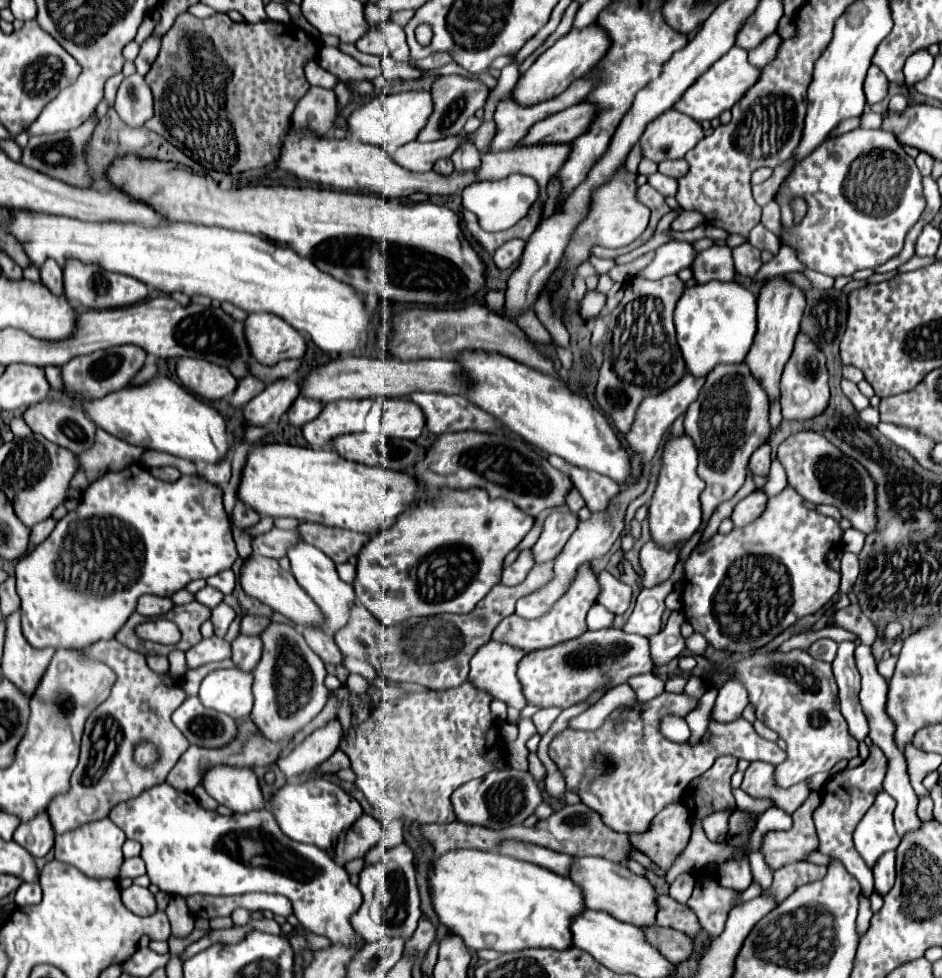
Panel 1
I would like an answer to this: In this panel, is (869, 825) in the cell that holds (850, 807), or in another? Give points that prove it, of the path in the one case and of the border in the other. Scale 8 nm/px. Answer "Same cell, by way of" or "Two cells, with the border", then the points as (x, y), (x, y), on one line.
Two cells, with the border (872, 869), (866, 864), (863, 856), (855, 847), (853, 833), (860, 820), (864, 817), (864, 814), (874, 804), (876, 796), (883, 791)

